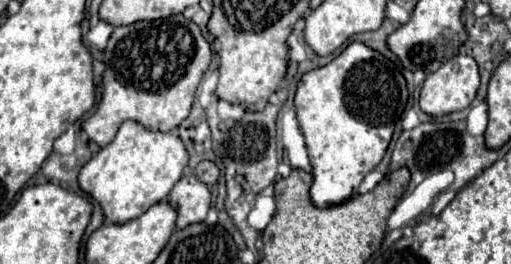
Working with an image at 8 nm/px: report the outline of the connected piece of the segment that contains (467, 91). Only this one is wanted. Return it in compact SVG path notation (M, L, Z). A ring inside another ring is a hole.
M457 54L453 60L445 62L437 72L429 74L427 80L421 86L421 94L419 94L419 106L425 114L431 116L443 116L443 114L451 114L457 110L467 108L479 88L479 70L477 70L477 62L467 56L467 54Z

